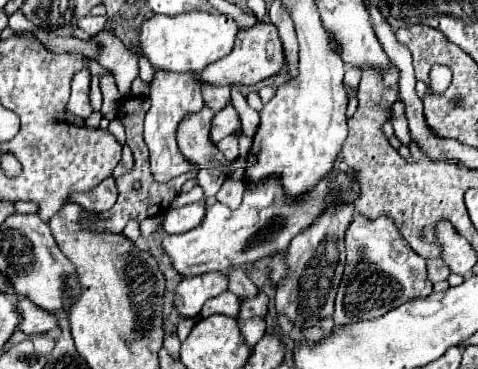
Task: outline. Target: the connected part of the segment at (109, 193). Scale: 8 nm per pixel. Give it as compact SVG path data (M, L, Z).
M109 176L87 194L73 194L69 202L77 202L89 212L105 212L113 208L115 200L117 200L117 186L115 186L115 178Z

